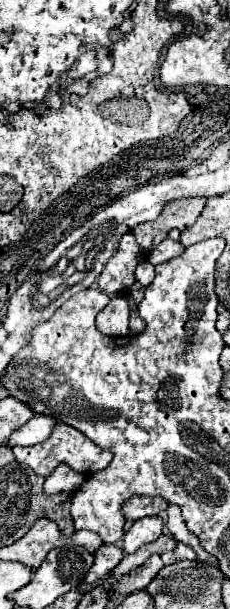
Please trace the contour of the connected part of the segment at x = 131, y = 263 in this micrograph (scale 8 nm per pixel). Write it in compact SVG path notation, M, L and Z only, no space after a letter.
M128 232L122 236L118 252L108 260L106 268L102 270L98 284L100 290L108 296L118 294L122 290L128 290L134 284L134 270L140 262L146 260L146 252L138 246L136 238Z

